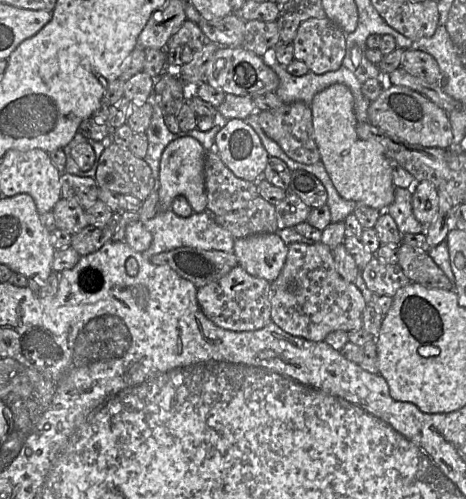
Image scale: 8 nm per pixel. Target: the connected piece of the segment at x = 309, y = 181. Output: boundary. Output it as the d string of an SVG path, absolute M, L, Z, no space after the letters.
M304 170L292 171L289 190L286 191L286 195L287 193L296 195L311 209L324 206L327 202L327 192L323 184L316 176Z

